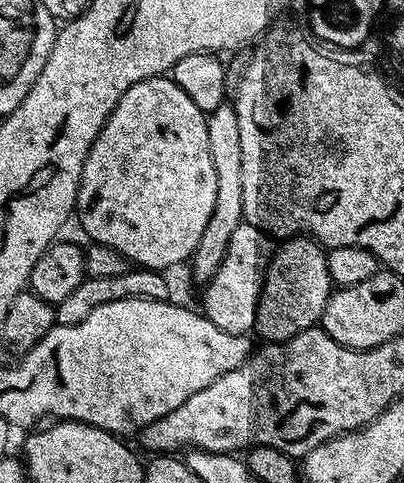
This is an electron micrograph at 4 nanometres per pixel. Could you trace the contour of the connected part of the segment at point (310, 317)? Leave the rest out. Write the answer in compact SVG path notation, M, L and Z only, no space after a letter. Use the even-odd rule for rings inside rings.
M287 238L274 249L271 264L267 267L267 277L259 295L259 305L255 315L256 333L260 332L267 342L282 342L301 334L306 328L316 327L322 321L325 302L333 291L331 275L327 269L327 252L310 238Z

